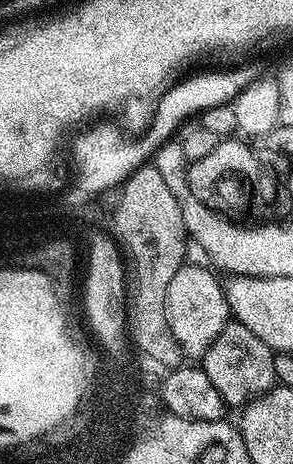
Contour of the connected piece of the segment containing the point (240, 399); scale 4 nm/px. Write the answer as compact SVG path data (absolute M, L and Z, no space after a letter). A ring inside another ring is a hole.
M228 321L201 358L201 366L209 377L209 381L213 381L217 393L221 393L224 404L228 408L242 409L251 400L259 398L260 395L276 386L275 356L276 352L272 351L269 345L265 345L265 341L257 337L257 333L245 329L245 325Z

